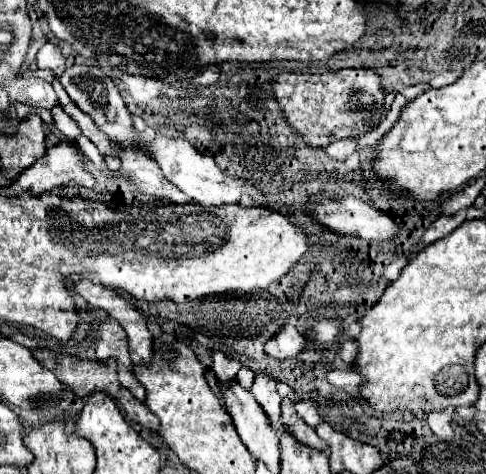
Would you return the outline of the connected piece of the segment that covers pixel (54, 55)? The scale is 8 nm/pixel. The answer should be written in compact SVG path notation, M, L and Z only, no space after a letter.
M45 43L41 47L41 51L37 53L37 67L51 69L57 77L65 71L65 57L61 55L61 51L55 43Z

